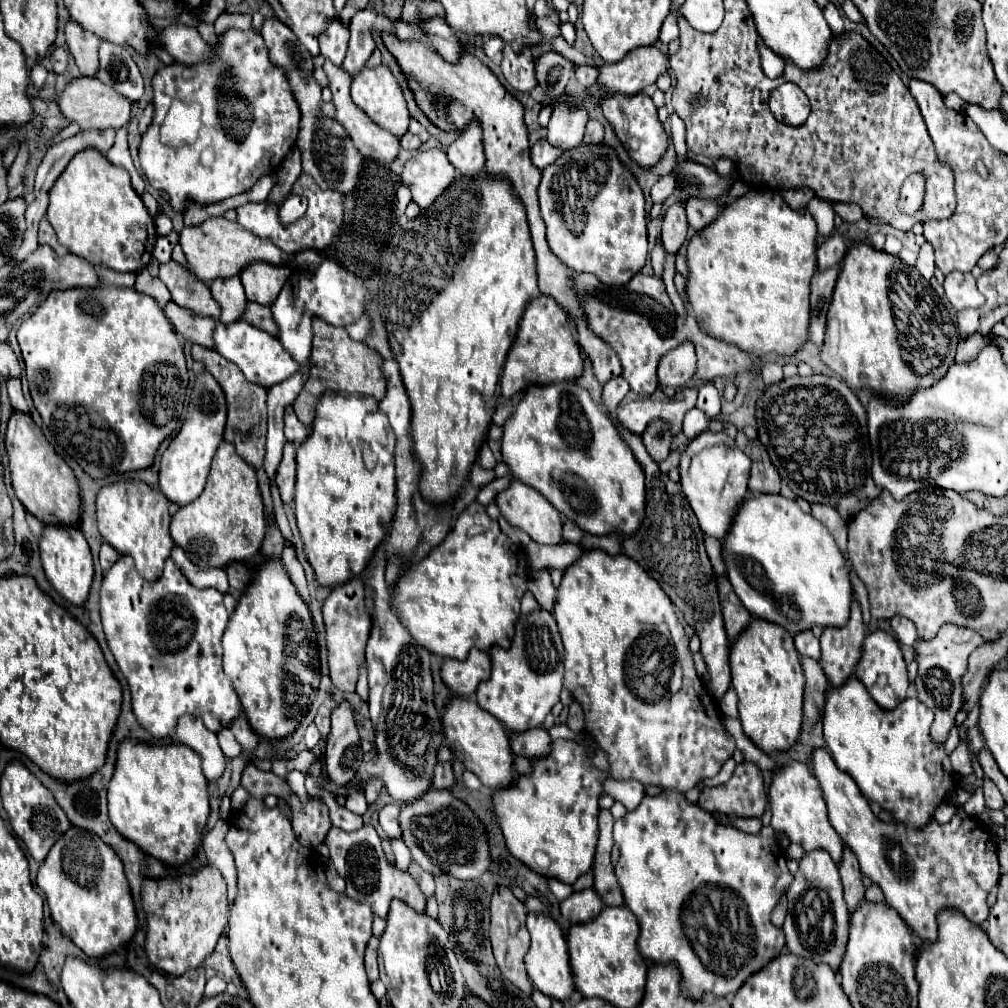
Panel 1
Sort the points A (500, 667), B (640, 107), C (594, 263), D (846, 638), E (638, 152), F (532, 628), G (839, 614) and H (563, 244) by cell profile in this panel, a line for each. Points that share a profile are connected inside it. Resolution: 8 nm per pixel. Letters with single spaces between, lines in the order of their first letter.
A F
B E
C H
D
G

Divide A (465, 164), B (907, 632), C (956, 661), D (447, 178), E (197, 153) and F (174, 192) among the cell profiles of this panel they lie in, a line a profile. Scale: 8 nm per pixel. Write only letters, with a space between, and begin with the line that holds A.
A
B
C
D
E F

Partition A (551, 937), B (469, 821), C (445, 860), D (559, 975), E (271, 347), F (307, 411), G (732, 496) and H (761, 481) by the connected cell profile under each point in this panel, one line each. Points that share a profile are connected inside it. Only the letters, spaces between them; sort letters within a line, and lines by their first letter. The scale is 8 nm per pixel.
A D
B C
E
F
G
H

